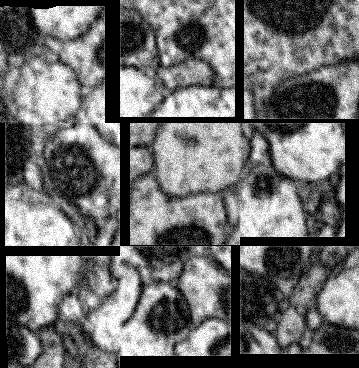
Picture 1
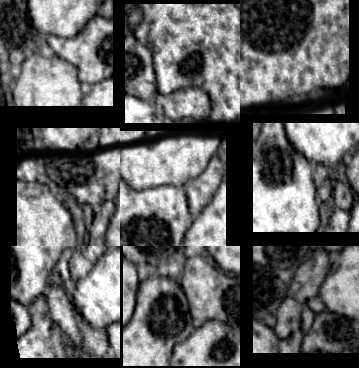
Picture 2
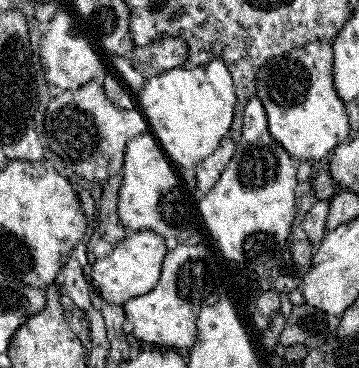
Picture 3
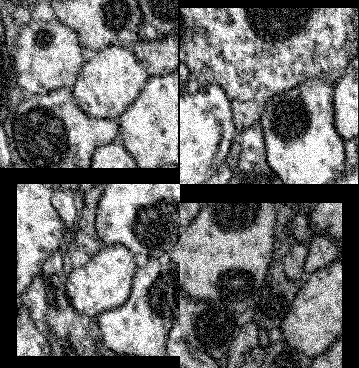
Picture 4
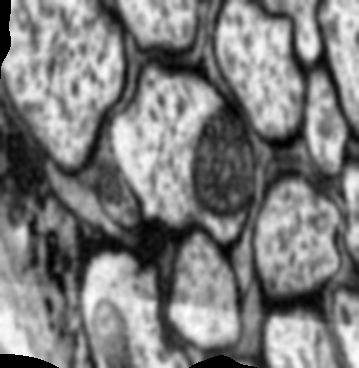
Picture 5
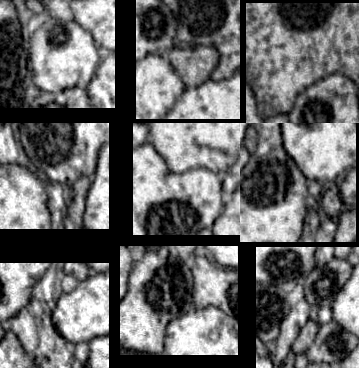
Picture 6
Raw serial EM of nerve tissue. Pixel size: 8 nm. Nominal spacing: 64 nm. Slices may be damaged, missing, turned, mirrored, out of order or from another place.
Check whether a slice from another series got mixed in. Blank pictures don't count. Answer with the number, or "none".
5

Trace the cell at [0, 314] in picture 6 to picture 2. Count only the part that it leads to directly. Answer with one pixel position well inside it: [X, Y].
[24, 239]

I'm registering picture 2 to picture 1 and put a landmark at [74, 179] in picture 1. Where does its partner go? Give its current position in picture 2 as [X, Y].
[72, 170]

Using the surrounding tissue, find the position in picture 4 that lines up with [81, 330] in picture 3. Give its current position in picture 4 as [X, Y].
[53, 340]

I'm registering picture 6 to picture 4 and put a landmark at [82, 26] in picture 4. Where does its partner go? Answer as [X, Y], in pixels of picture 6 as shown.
[97, 25]

